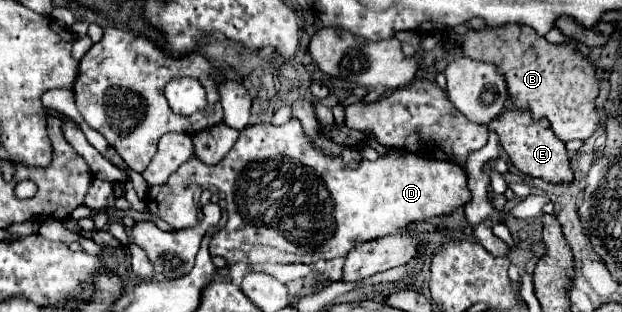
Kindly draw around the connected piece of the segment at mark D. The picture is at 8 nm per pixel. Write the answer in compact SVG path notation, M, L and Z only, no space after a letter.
M298 119L274 127L270 123L252 125L240 131L238 141L228 155L216 165L204 165L196 157L178 167L164 185L150 187L144 199L146 209L170 223L176 229L198 225L198 209L192 199L194 185L214 185L226 201L228 221L222 231L210 239L210 253L234 263L314 263L320 259L334 259L346 255L354 245L372 241L384 235L394 235L412 221L424 221L438 215L448 215L458 207L472 201L472 193L466 185L466 173L460 165L450 161L422 159L414 155L398 155L390 149L386 157L378 161L360 161L358 169L350 169L342 157L326 157L314 149L304 135Z

